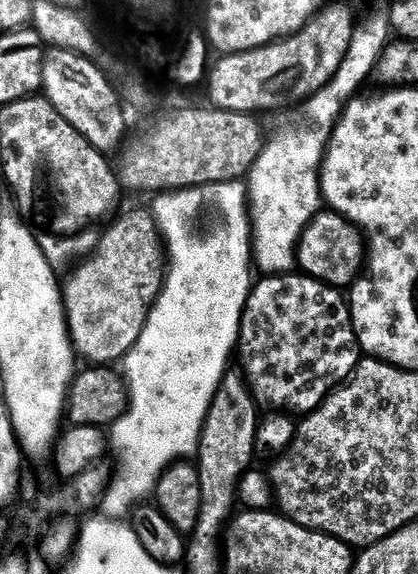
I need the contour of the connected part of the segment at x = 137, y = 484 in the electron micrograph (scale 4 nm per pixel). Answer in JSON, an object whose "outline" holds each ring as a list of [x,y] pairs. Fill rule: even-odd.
{"outline":[[[242,182],[234,183],[210,183],[207,187],[189,187],[186,191],[176,191],[174,193],[159,193],[154,196],[155,204],[149,207],[152,215],[155,216],[155,224],[159,227],[159,233],[165,248],[166,258],[169,266],[165,271],[163,290],[155,298],[155,303],[151,306],[151,312],[147,318],[145,329],[141,329],[141,337],[137,337],[135,344],[127,350],[127,354],[121,360],[121,375],[127,385],[127,409],[118,421],[111,424],[109,428],[109,447],[115,451],[115,459],[119,465],[113,469],[113,478],[107,486],[107,491],[103,494],[101,511],[106,518],[116,521],[123,521],[128,518],[132,509],[140,506],[143,499],[154,492],[155,486],[159,484],[159,478],[172,463],[187,461],[198,452],[199,438],[203,432],[203,422],[211,408],[213,397],[221,385],[224,375],[229,370],[227,358],[231,351],[236,350],[239,342],[239,326],[243,320],[243,310],[247,307],[247,299],[251,296],[253,278],[253,256],[251,253],[251,216],[249,214],[249,204],[247,201],[247,188]]]}

